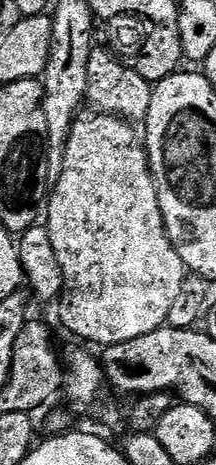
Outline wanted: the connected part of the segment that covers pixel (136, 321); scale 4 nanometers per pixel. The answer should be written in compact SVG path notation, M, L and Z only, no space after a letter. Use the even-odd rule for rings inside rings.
M113 117L117 119L85 119L83 118L80 121L77 121L73 125L73 129L70 133L70 139L66 146L66 155L65 160L63 160L61 167L59 168L59 174L61 176L57 179L57 184L53 187L53 196L49 199L49 220L47 220L47 226L49 228L49 236L51 237L51 245L55 249L55 253L57 254L57 260L59 261L59 265L61 266L61 273L64 279L63 283L63 300L65 299L65 323L70 327L71 330L74 331L75 334L78 335L81 339L90 339L93 343L101 343L100 345L112 345L114 343L126 343L127 341L134 339L135 337L141 337L146 335L147 333L151 333L152 331L157 331L160 327L166 326L167 320L169 318L169 314L171 313L171 309L175 305L175 301L181 295L181 288L187 279L187 270L184 264L181 262L179 257L179 253L175 250L172 245L172 241L168 239L168 233L165 232L164 227L164 219L161 216L161 204L158 198L158 188L156 186L153 187L153 175L149 172L149 167L145 164L145 159L147 160L147 151L143 146L142 136L136 135L135 132L132 131L131 128L128 127L126 120L121 117Z

